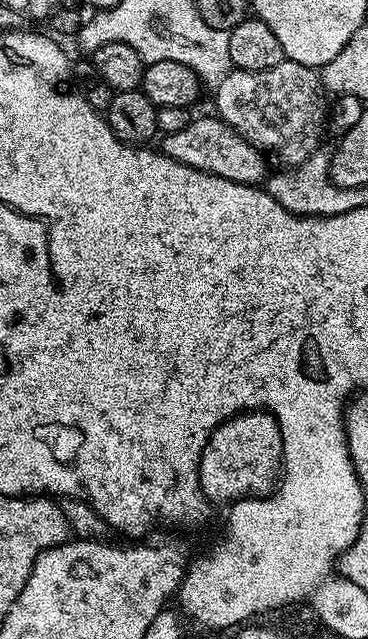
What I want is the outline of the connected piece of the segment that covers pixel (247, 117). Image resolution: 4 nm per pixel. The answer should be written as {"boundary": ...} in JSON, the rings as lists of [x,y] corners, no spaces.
{"boundary":[[[287,58],[266,71],[233,69],[214,90],[214,96],[220,119],[257,148],[274,151],[287,167],[299,167],[321,147],[328,93],[317,69]]]}

